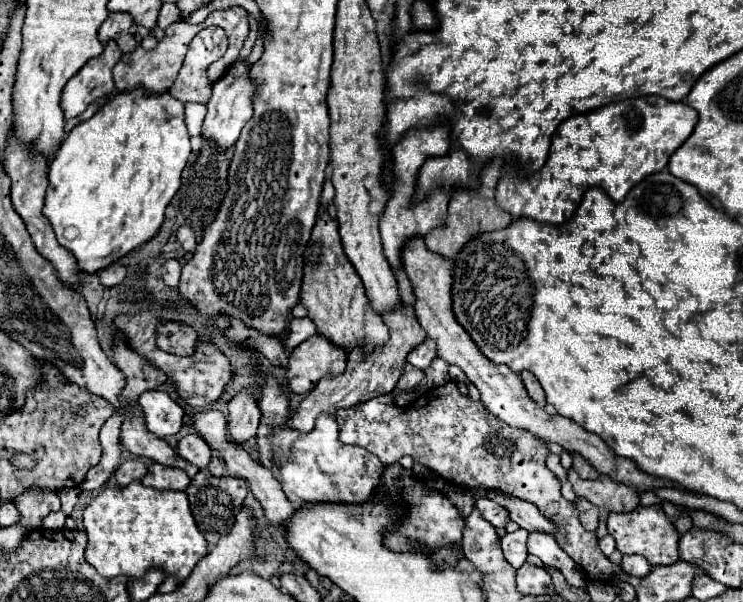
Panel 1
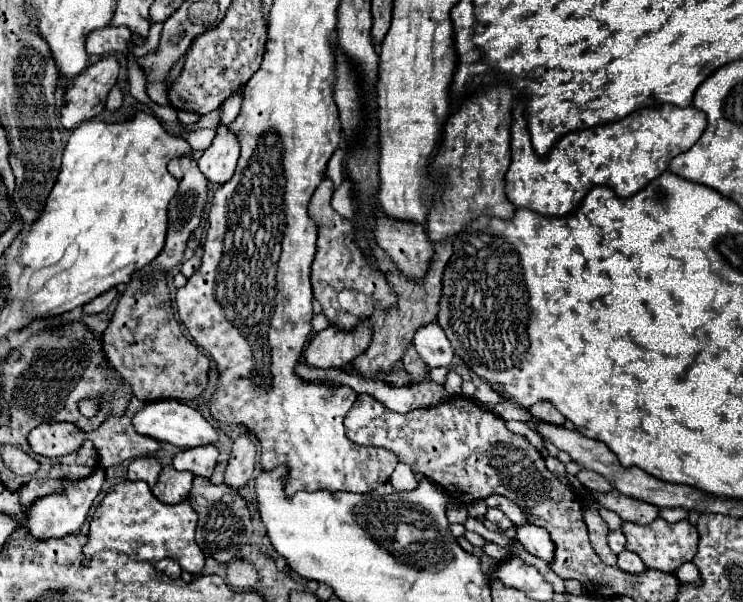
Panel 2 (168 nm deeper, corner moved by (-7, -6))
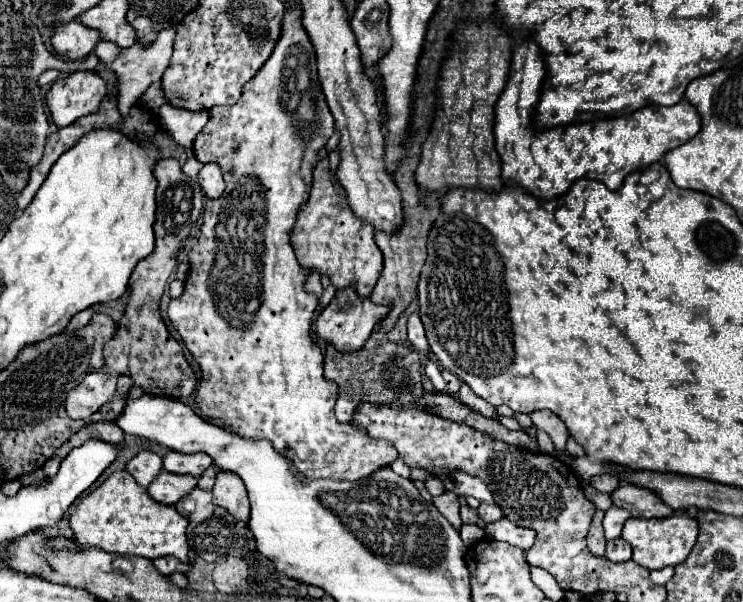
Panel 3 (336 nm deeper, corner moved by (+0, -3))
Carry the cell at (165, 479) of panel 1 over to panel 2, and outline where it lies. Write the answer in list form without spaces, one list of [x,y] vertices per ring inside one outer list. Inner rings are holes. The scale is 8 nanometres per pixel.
[[[172,465],[164,467],[158,483],[154,485],[152,493],[162,501],[162,503],[182,503],[188,499],[188,493],[192,489],[192,479],[194,475],[188,471],[176,471]]]

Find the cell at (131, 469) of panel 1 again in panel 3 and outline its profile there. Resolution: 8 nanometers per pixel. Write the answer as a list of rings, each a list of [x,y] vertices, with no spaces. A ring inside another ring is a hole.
[[[141,450],[133,460],[129,460],[125,464],[125,470],[133,474],[133,478],[147,488],[147,484],[161,472],[163,468],[163,462],[161,458],[155,454],[155,452],[149,452],[149,450]]]

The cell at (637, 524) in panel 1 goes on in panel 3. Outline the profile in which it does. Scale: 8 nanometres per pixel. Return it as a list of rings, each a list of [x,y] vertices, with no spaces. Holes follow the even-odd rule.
[[[673,514],[669,518],[629,518],[623,526],[621,538],[633,548],[633,562],[647,570],[661,570],[665,566],[681,564],[695,546],[697,540],[697,520],[689,514]]]

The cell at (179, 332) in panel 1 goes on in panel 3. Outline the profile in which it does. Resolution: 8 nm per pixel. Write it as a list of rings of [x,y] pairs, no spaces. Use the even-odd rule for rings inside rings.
[[[159,162],[155,166],[157,186],[157,220],[155,220],[155,250],[143,258],[131,274],[129,288],[131,294],[127,298],[125,314],[117,324],[117,332],[105,344],[105,368],[101,372],[93,372],[83,378],[83,382],[73,388],[65,400],[67,414],[71,418],[89,418],[97,412],[105,402],[109,402],[115,394],[115,382],[119,374],[127,374],[135,386],[139,386],[145,394],[153,396],[169,396],[169,398],[189,398],[197,386],[197,376],[191,364],[187,362],[183,348],[175,338],[171,338],[161,312],[159,300],[163,296],[165,284],[177,266],[177,254],[183,248],[191,224],[197,222],[203,210],[203,190],[197,180],[185,178],[179,162]]]

